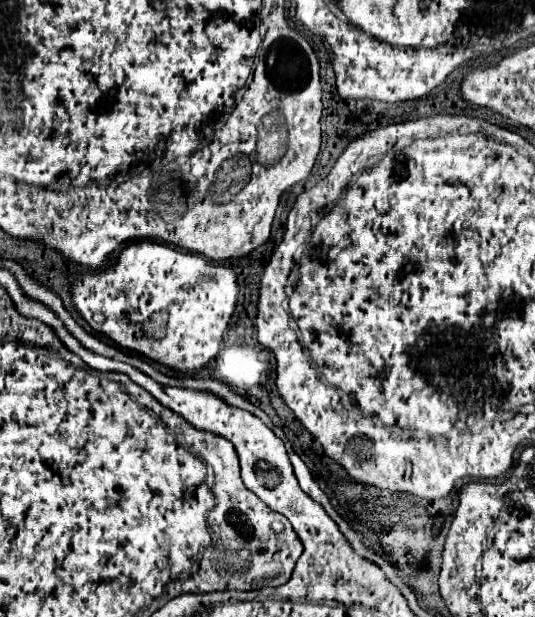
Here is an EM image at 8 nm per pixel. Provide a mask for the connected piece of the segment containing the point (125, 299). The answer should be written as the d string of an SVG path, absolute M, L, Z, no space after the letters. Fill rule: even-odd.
M143 240L127 246L115 266L99 274L79 276L79 280L73 282L71 294L75 308L95 332L105 332L121 348L141 352L181 374L191 374L207 366L209 360L219 354L223 332L237 302L237 276L231 268L215 266L205 258L181 252L167 244ZM97 312L105 316L103 322L93 318Z

